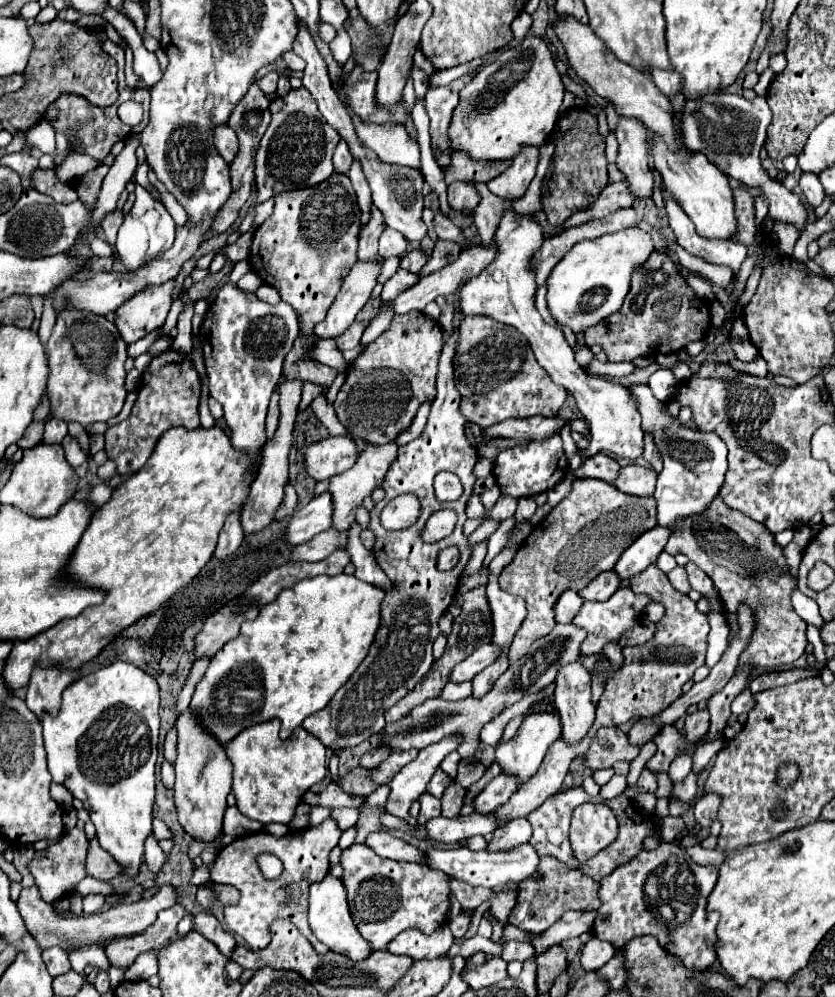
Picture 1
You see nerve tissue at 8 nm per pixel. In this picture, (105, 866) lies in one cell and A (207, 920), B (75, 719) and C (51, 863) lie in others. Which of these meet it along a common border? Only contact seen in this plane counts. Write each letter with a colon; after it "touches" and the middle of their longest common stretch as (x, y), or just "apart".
A: apart
B: touches (109, 854)
C: touches (85, 858)

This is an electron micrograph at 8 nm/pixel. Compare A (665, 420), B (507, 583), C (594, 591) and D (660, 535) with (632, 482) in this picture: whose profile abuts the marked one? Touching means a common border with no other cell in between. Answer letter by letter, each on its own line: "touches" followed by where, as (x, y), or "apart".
A: touches (655, 484)
B: touches (630, 495)
C: apart
D: apart

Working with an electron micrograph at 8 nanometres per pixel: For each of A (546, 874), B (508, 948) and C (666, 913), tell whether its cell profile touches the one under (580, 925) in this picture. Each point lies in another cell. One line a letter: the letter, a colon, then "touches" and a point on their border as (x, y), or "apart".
A: touches (562, 916)
B: touches (533, 949)
C: touches (593, 921)

